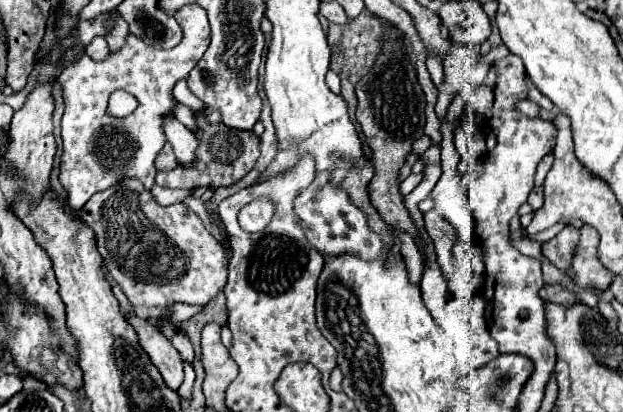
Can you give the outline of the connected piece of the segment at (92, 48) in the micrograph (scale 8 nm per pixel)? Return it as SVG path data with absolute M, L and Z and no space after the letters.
M100 36L95 37L85 51L95 61L103 61L110 53L108 43Z

